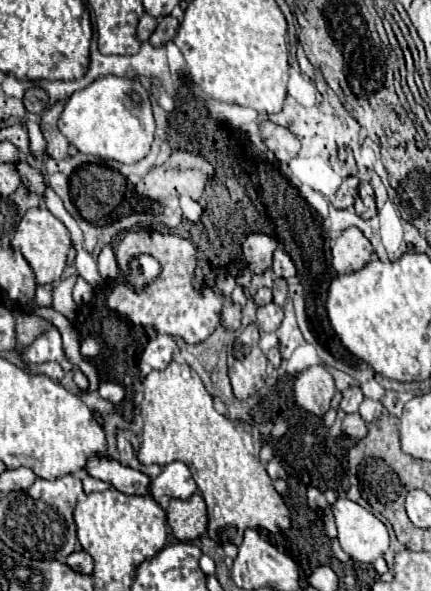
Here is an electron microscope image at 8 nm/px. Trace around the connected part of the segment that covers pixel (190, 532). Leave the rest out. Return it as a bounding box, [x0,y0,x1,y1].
[166,493,208,541]

